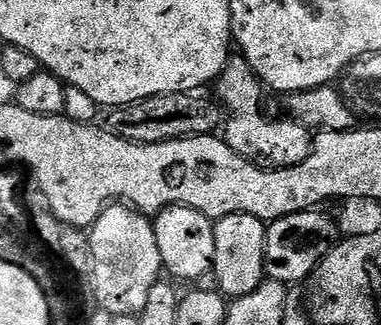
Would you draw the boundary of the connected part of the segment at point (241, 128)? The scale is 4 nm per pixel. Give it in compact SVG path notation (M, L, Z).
M230 56L225 69L217 76L216 89L216 100L225 116L223 140L227 147L231 147L231 151L235 151L244 161L250 161L261 169L286 169L295 167L303 163L303 159L307 159L313 146L314 134L292 119L276 121L261 110L263 86L244 57Z

